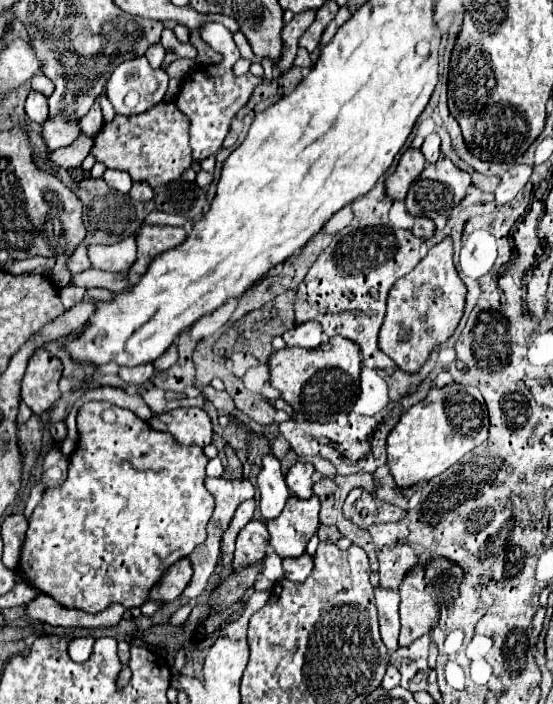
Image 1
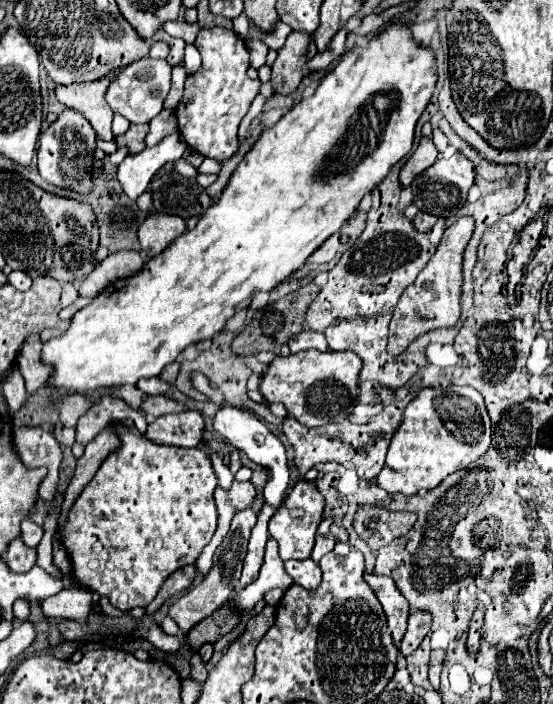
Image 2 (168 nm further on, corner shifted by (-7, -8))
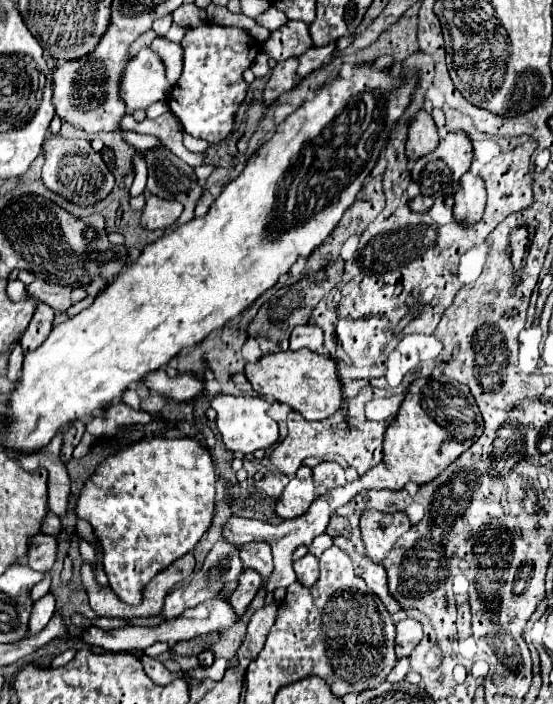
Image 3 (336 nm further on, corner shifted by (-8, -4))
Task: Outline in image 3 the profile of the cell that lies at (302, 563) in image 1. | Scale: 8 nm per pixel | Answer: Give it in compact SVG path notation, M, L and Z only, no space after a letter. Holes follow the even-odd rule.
M313 554L303 556L303 558L297 560L293 566L295 566L295 572L297 572L297 580L299 580L303 586L311 586L311 584L315 584L315 580L319 578L319 564L317 564L317 558L315 558Z

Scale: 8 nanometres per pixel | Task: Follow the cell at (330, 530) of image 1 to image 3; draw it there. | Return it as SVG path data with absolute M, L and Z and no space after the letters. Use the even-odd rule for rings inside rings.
M333 516L325 532L327 532L327 534L331 534L331 536L341 536L341 534L347 534L347 532L349 532L349 522L347 522L345 518L341 518L341 516Z

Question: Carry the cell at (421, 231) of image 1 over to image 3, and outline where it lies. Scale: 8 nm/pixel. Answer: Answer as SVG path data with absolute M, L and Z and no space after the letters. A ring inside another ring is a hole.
M419 194L417 198L413 198L413 200L409 202L409 208L415 210L415 212L425 212L425 210L429 210L431 206L433 206L433 198L431 198L431 196L423 196L423 194Z

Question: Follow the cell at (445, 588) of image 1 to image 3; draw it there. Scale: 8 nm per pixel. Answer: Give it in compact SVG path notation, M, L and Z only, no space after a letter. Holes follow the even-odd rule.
M401 620L397 624L397 634L395 634L395 654L397 658L405 658L413 652L413 648L421 642L423 630L417 620Z

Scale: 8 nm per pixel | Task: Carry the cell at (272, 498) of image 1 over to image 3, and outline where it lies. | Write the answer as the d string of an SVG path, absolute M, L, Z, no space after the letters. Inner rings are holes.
M221 394L213 398L211 406L217 410L217 428L221 432L223 444L231 452L243 452L243 454L253 454L255 450L265 450L273 446L279 438L279 428L277 422L267 414L269 402L263 400L261 396L229 396Z

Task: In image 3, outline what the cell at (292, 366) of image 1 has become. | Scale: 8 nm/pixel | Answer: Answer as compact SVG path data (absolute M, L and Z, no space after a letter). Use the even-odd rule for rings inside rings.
M287 350L265 354L259 362L245 366L245 376L259 396L271 396L277 402L289 404L307 420L323 420L335 414L343 400L335 360L327 354L311 350Z

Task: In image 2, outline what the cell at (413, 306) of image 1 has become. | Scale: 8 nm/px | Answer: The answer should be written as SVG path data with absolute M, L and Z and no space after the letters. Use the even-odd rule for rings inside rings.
M460 218L456 224L446 228L442 242L426 268L418 274L418 278L406 288L398 300L390 322L388 336L388 354L400 356L418 336L436 330L436 328L454 328L460 320L460 296L462 296L462 254L474 232L472 218Z

